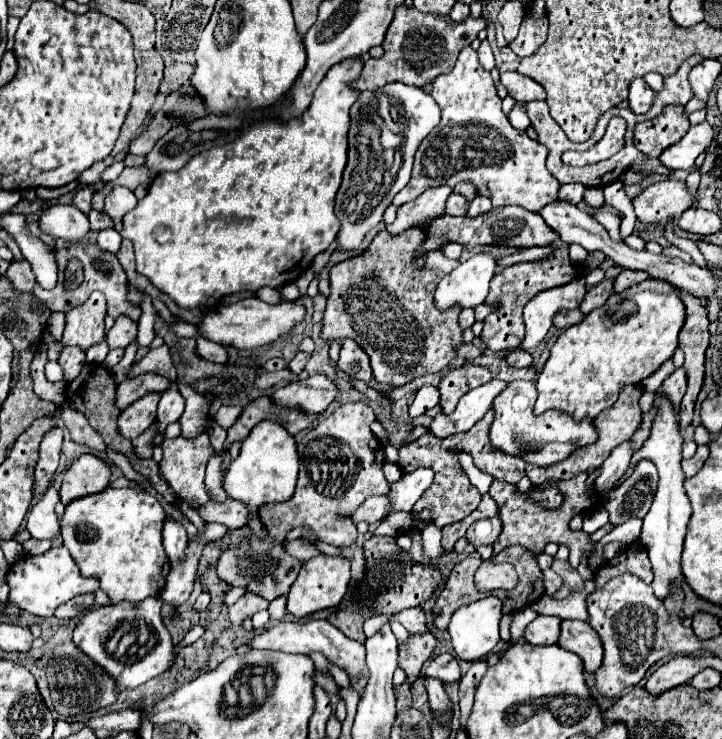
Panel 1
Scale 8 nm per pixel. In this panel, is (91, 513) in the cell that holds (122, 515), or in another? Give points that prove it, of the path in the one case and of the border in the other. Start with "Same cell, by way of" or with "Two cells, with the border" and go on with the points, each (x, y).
Same cell, by way of (106, 512)

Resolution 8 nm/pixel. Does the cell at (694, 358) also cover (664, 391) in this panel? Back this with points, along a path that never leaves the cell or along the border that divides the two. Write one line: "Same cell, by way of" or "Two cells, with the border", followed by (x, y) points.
Two cells, with the border (678, 415), (678, 413), (680, 412), (680, 405), (683, 396), (685, 395), (687, 389), (687, 375), (685, 372), (685, 368), (683, 367)

